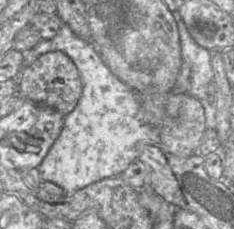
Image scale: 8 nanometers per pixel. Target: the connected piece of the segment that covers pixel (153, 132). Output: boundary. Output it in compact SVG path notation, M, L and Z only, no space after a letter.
M67 24L61 26L54 38L41 39L33 48L23 51L23 68L42 54L55 50L64 52L75 63L81 77L82 92L74 110L64 116L59 137L37 169L41 181L61 186L68 195L104 178L120 176L137 160L142 147L158 143L160 137L159 127L141 119L138 94L110 71L91 41L77 36Z

